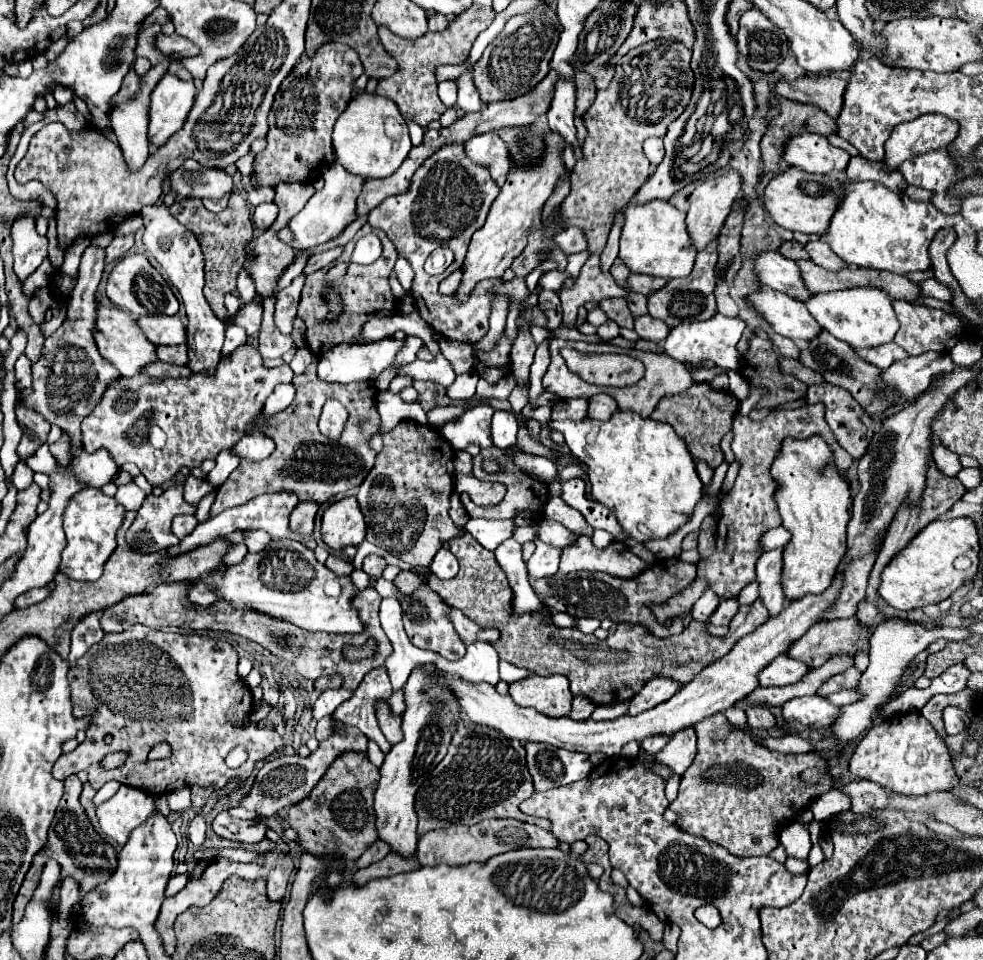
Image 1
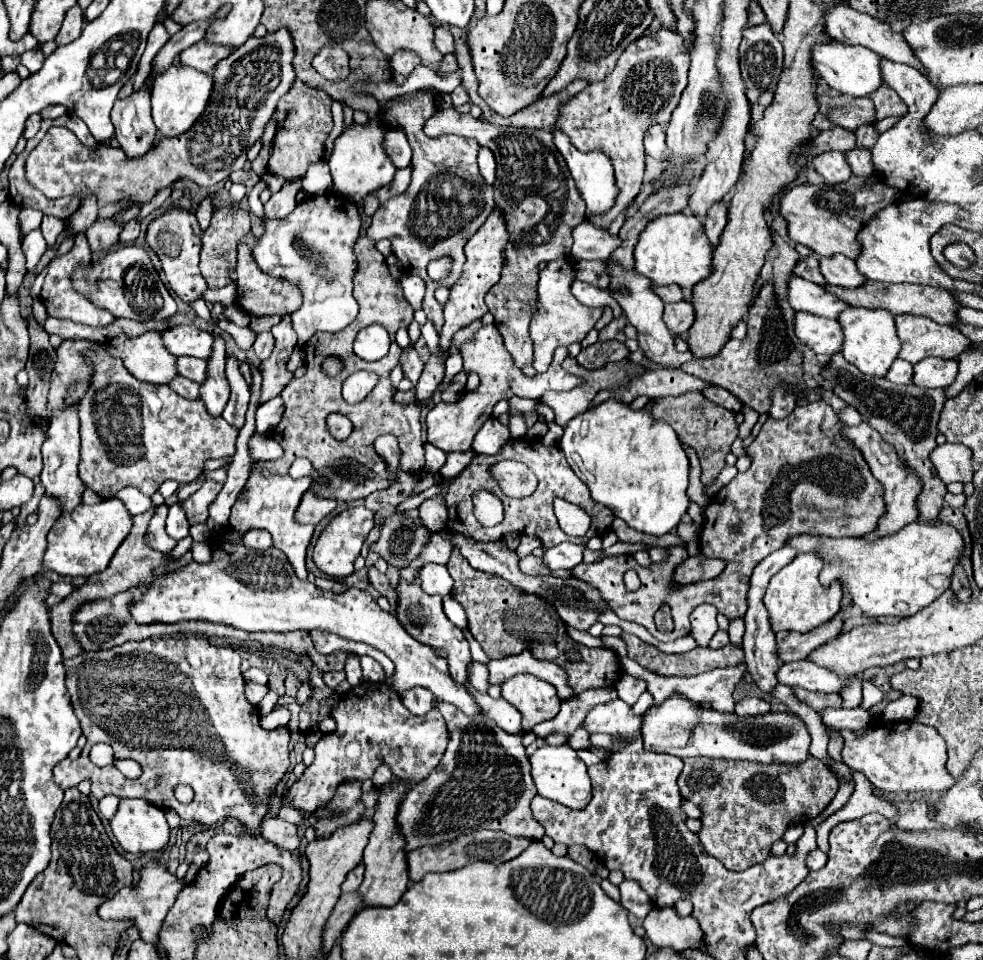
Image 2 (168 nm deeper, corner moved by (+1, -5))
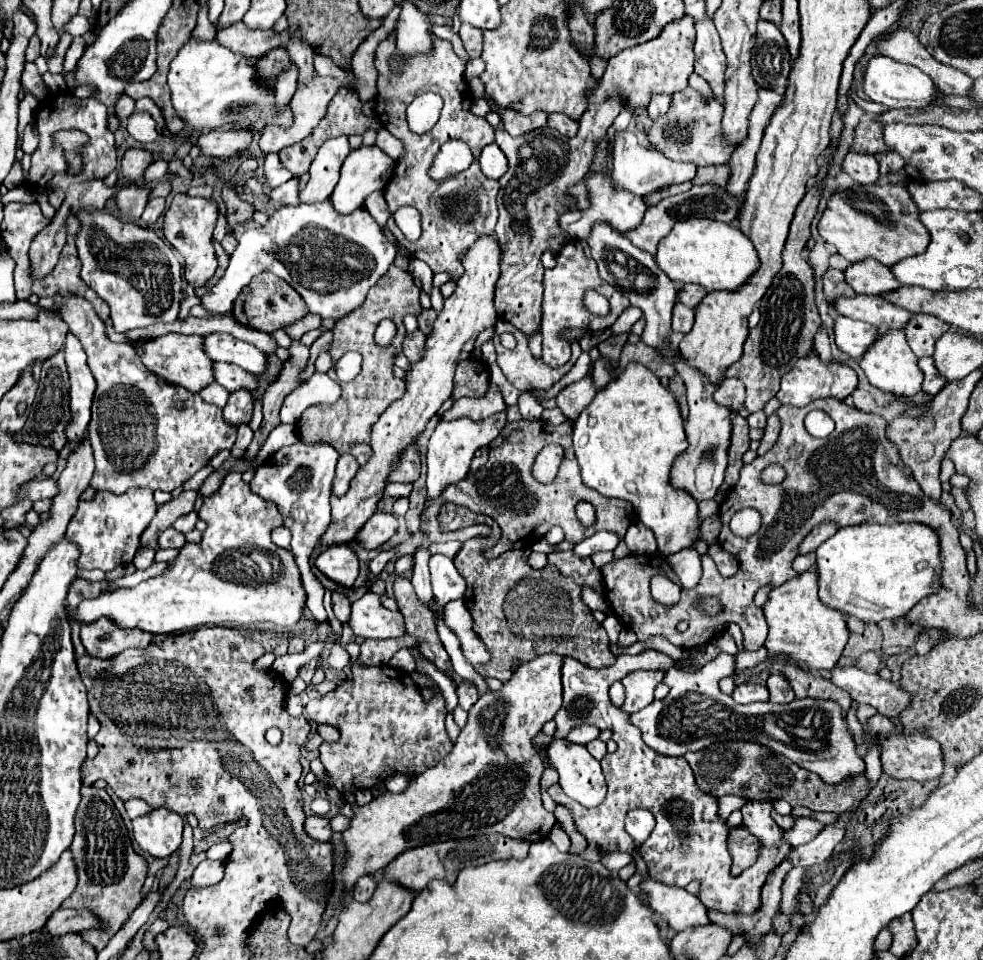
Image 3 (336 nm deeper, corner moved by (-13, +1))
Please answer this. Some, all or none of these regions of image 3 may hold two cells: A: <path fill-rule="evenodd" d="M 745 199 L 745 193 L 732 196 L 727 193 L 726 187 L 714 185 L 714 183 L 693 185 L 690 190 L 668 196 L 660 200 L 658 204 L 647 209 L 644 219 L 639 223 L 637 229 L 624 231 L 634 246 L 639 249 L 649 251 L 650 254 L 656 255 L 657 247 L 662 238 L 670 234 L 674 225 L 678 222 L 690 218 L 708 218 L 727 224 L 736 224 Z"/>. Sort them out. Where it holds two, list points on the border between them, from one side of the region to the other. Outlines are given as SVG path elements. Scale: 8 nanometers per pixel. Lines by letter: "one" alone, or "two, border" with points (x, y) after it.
A: one

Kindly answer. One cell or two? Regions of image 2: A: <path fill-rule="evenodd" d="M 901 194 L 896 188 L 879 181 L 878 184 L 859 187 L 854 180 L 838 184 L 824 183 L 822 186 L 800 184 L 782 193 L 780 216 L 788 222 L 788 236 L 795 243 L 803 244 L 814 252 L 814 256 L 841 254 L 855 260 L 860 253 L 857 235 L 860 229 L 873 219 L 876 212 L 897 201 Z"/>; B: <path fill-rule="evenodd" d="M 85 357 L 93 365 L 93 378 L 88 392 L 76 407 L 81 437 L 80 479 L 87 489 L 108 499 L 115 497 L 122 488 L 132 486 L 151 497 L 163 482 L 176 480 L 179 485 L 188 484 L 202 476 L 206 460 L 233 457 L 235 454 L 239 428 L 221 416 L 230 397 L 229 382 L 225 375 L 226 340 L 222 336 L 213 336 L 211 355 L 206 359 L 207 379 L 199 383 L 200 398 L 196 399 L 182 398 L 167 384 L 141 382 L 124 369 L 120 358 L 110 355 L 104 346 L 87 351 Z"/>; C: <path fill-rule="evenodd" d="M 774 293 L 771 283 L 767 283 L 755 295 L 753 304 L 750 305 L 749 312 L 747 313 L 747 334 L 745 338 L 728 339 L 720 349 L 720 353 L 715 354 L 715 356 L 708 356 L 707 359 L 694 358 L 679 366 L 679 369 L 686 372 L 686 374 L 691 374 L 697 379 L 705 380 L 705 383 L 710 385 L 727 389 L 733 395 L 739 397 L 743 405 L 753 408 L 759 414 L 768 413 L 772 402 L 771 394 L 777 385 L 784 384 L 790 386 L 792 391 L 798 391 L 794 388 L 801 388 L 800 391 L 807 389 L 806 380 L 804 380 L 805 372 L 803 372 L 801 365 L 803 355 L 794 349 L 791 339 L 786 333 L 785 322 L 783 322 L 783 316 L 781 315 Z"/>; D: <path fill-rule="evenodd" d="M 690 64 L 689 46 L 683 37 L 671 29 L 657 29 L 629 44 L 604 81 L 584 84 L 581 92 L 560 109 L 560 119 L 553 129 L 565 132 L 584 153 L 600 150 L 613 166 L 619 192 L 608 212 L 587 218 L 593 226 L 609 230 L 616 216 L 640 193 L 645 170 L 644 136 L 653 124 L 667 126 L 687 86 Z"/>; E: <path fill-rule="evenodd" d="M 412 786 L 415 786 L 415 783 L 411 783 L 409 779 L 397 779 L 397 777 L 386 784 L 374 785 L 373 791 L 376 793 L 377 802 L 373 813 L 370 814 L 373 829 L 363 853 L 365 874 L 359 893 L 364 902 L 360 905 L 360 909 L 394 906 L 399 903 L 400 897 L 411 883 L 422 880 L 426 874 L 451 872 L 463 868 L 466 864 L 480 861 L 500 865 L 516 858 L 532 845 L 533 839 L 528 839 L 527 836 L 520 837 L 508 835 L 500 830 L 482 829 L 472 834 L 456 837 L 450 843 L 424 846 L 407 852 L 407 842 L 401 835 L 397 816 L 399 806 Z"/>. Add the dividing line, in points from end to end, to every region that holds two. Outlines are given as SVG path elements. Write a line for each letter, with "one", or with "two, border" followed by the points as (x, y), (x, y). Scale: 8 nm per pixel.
A: one
B: two, border (199, 398), (203, 401), (204, 407), (211, 415), (220, 416)
C: one
D: one
E: two, border (407, 852), (407, 872), (411, 882)

